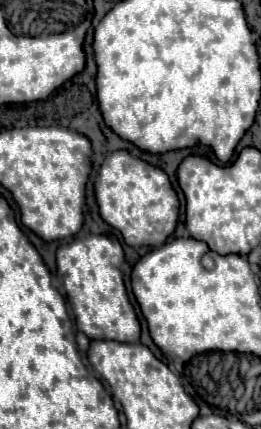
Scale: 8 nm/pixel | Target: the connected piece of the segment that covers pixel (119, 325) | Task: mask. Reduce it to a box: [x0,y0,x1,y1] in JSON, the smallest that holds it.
[56,234,140,342]

